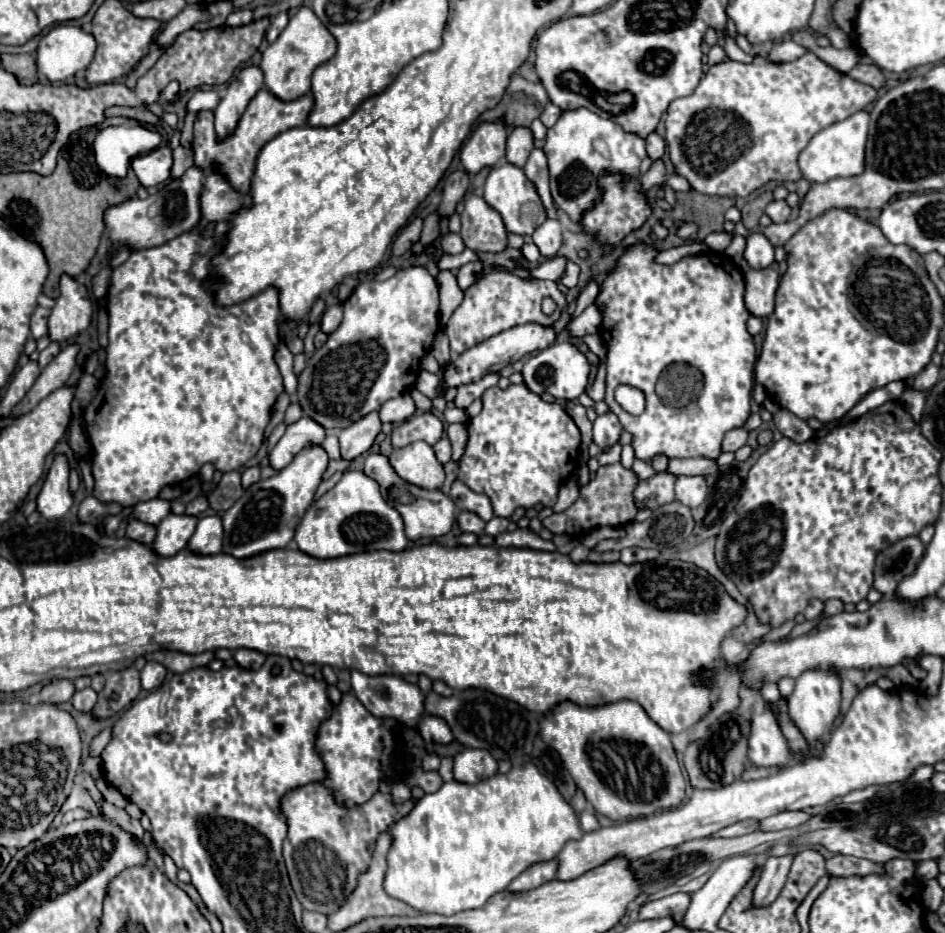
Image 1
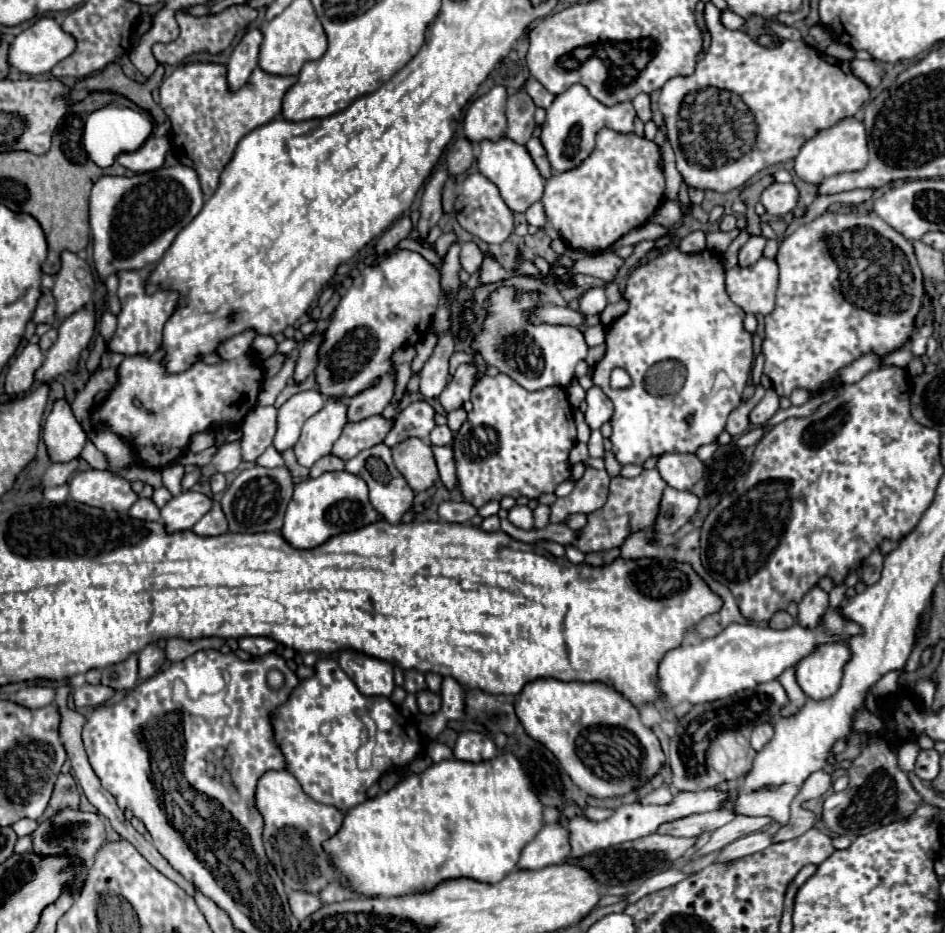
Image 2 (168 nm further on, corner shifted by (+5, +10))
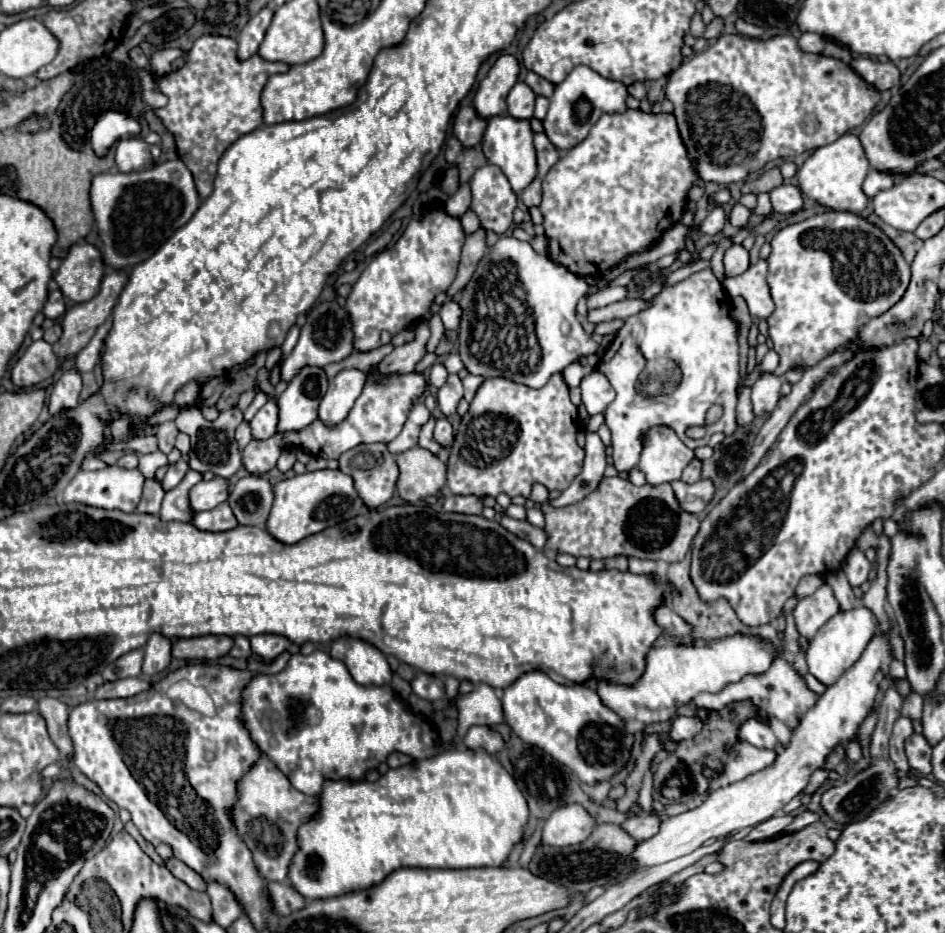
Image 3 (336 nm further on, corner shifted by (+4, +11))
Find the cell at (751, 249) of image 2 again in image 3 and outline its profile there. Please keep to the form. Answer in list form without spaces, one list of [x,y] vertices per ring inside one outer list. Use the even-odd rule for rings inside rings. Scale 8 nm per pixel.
[[[732,244],[724,252],[726,276],[738,276],[738,274],[746,272],[748,266],[750,266],[750,256],[748,256],[748,250],[742,244]]]

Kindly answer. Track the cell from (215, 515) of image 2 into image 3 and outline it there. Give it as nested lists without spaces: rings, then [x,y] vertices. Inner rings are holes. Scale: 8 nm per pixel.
[[[222,502],[214,510],[198,512],[198,516],[194,516],[194,526],[198,530],[208,530],[208,532],[226,532],[226,530],[236,528],[238,522],[234,520],[234,514],[228,502]]]

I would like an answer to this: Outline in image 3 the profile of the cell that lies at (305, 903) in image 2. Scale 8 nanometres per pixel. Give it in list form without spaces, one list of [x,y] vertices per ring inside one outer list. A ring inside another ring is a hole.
[[[286,880],[286,882],[268,882],[266,884],[270,898],[274,900],[274,910],[280,916],[290,916],[296,910],[306,906],[306,898]]]

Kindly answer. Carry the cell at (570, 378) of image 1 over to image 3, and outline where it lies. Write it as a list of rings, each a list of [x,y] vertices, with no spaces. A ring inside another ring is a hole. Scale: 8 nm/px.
[[[502,236],[480,260],[472,280],[466,284],[462,306],[462,322],[458,330],[460,358],[470,374],[482,374],[484,378],[502,376],[528,388],[542,388],[550,376],[562,372],[568,364],[582,356],[594,354],[599,344],[584,332],[576,320],[576,304],[586,294],[588,284],[572,274],[568,268],[552,262],[550,256],[540,256],[528,242],[514,236]]]

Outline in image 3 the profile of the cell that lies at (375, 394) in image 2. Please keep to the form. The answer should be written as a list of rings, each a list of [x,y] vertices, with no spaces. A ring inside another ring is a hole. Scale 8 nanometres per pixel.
[[[426,322],[418,324],[416,338],[404,346],[396,346],[392,354],[388,354],[376,368],[376,374],[390,378],[392,374],[410,374],[414,372],[416,362],[424,356],[424,346],[430,338],[430,326]]]

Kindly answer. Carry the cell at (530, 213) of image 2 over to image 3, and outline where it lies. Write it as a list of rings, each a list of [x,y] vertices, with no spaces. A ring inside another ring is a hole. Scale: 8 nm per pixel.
[[[536,178],[530,188],[526,188],[526,192],[522,192],[520,200],[526,204],[526,208],[532,208],[532,206],[540,206],[540,200],[542,200],[542,190],[540,190],[540,180]]]

